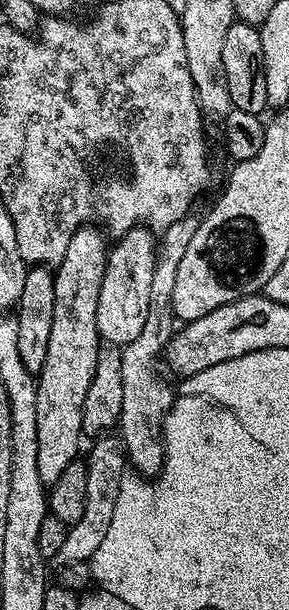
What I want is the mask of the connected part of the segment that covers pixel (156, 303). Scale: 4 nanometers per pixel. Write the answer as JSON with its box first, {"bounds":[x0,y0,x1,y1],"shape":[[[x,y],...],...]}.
{"bounds":[118,215,198,478],"shape":[[[186,215],[172,226],[166,228],[163,240],[160,240],[160,253],[154,265],[152,274],[152,294],[148,297],[148,319],[144,321],[144,330],[132,342],[128,342],[122,348],[122,361],[120,362],[120,374],[124,381],[124,406],[120,410],[118,428],[120,440],[124,445],[124,451],[133,469],[148,478],[155,477],[162,468],[162,424],[174,404],[175,389],[170,389],[170,384],[158,373],[158,360],[163,359],[166,345],[174,337],[176,331],[176,317],[172,310],[172,290],[175,289],[176,270],[180,267],[180,258],[184,258],[184,250],[188,250],[188,242],[192,242],[192,234],[196,234],[198,220],[193,215]]]}

